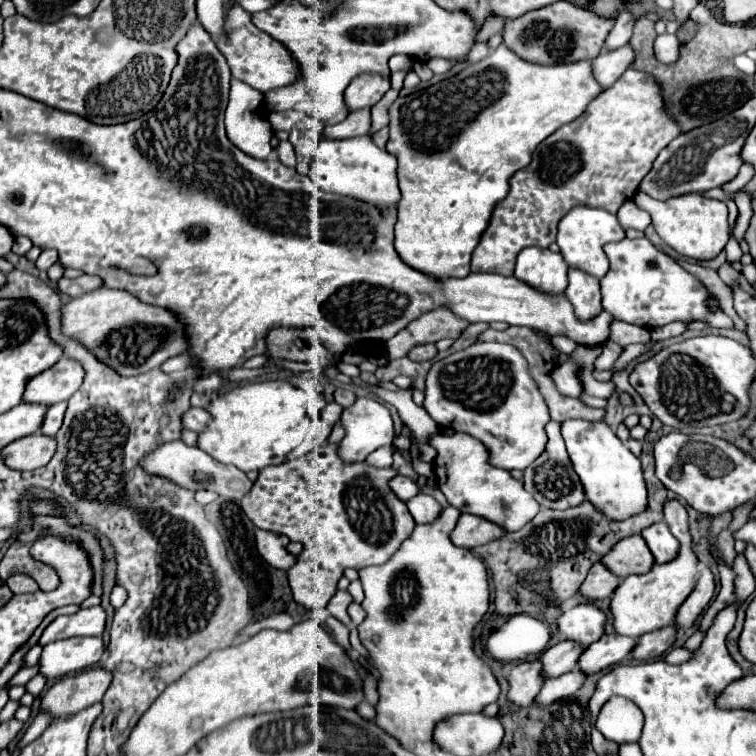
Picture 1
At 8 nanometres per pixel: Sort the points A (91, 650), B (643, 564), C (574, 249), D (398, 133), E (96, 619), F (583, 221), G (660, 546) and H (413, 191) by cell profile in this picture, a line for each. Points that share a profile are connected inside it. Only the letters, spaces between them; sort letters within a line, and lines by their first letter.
A
B
C F
D H
E
G

